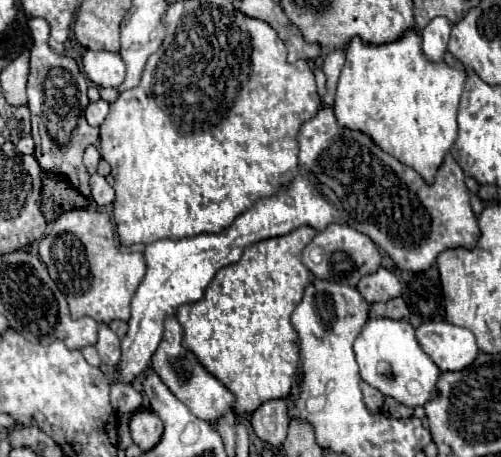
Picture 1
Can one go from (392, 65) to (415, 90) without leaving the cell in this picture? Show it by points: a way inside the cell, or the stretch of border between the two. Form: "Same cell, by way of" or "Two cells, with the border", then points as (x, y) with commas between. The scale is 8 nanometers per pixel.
Same cell, by way of (407, 81)

